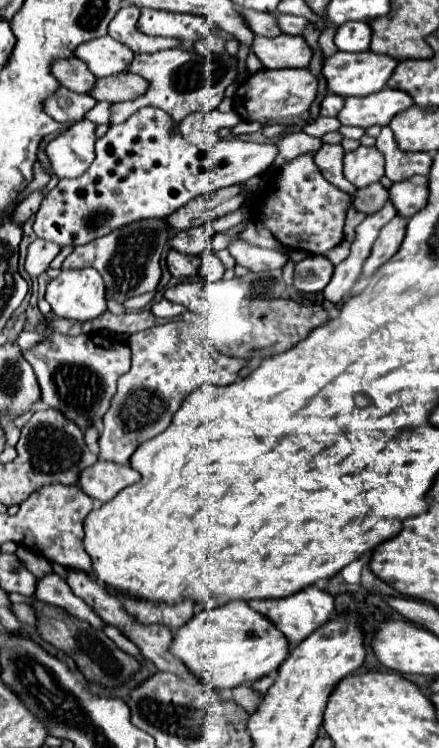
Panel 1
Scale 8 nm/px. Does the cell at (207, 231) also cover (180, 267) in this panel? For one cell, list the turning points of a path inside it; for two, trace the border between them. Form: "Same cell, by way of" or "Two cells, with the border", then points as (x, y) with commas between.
Two cells, with the border (168, 247), (179, 250), (181, 253), (186, 253), (187, 255), (200, 256)

